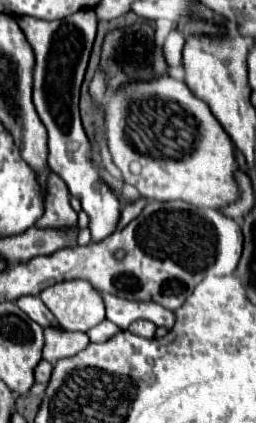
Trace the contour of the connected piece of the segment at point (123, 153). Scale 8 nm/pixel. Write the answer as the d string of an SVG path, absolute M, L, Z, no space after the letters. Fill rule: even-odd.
M170 75L148 83L130 83L118 89L104 103L106 109L106 137L114 165L122 171L122 179L134 185L142 197L156 201L186 201L196 207L222 209L240 199L240 187L236 181L238 161L232 139L222 129L210 107L192 95L184 81Z

